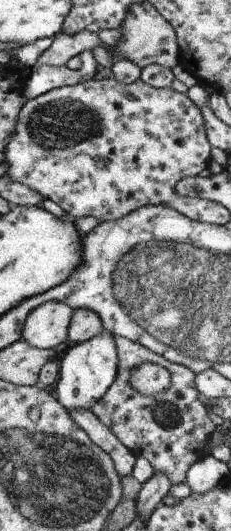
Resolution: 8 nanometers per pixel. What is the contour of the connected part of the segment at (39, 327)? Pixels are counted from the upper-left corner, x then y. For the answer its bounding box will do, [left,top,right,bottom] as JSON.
[21,301,74,349]

